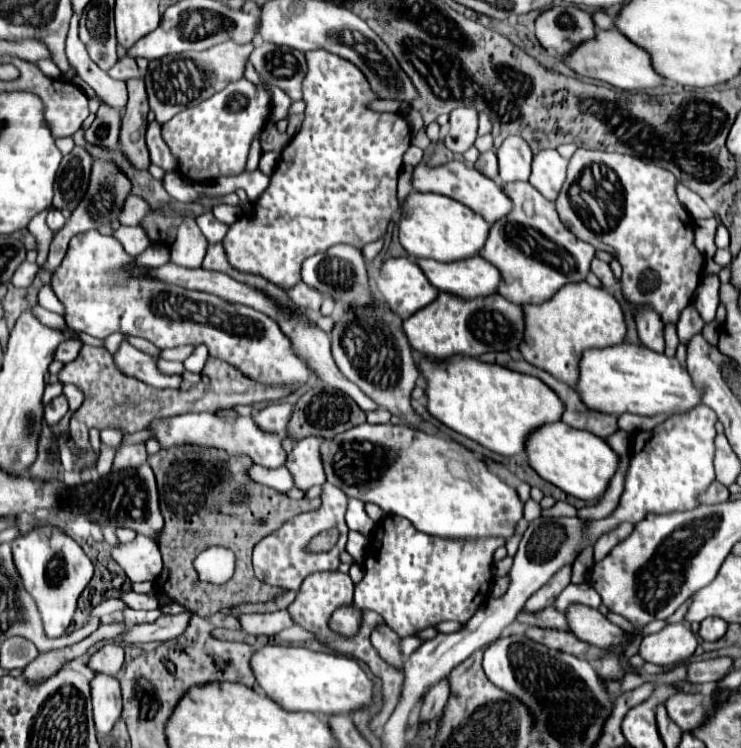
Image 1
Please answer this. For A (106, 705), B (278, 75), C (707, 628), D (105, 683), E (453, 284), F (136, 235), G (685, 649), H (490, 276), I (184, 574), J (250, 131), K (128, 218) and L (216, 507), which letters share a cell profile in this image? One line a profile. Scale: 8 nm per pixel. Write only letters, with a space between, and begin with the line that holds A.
A D
B
C
E H
F
G
I L
J
K

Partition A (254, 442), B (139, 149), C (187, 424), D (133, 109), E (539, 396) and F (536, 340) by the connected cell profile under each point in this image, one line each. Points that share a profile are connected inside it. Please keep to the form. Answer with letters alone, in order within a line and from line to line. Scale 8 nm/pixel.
A C
B D
E
F

